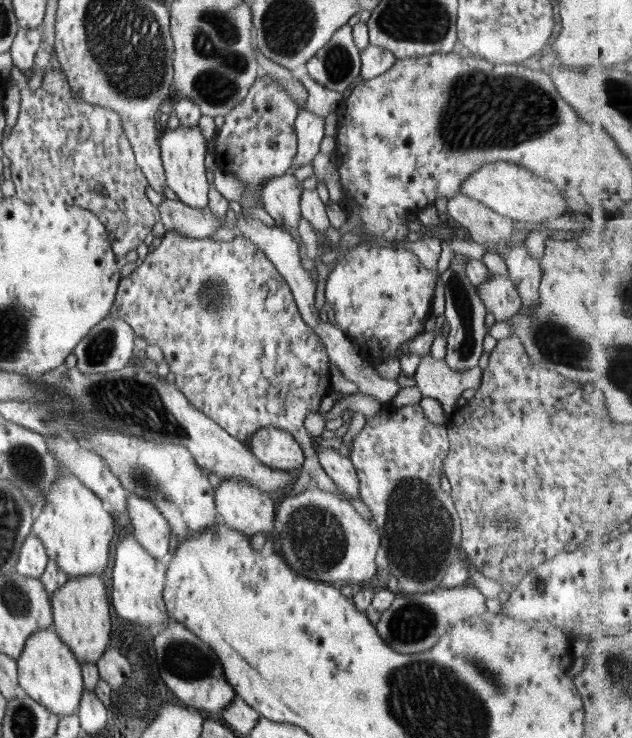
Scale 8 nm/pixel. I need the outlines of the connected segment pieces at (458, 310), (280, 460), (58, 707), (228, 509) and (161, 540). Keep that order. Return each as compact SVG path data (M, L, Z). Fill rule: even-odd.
M454 252L450 265L446 271L440 273L440 282L445 290L445 322L448 331L445 362L452 370L465 371L478 366L482 356L482 342L488 330L485 328L487 310L478 297L466 274L466 262L470 257Z
M266 426L254 432L246 445L265 466L282 471L297 471L304 462L303 450L286 430Z
M53 625L46 630L32 633L26 640L25 648L17 658L18 684L29 698L46 706L60 719L72 716L79 709L84 690L81 664L72 650L62 642Z
M224 479L220 486L216 488L214 495L218 519L221 523L246 534L248 538L252 538L254 534L267 534L270 535L268 538L272 539L276 511L274 510L274 500L271 494L263 493L259 488L245 481Z
M129 494L127 510L132 523L133 538L146 550L150 556L165 560L170 551L172 530L168 520L160 514L153 502Z

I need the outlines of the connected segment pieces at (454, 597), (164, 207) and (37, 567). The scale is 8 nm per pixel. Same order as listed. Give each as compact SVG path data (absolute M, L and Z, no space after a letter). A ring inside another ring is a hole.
M471 584L438 589L427 593L399 593L390 608L381 612L376 624L378 636L392 650L400 654L414 654L434 647L436 641L448 632L450 627L464 619L471 619L487 612L486 597Z
M163 200L157 208L159 221L164 224L166 231L180 232L186 238L208 240L219 227L226 226L226 216L218 218L208 208L189 208L178 200Z
M28 534L18 553L15 571L22 576L40 578L46 570L49 558L42 542L34 534Z

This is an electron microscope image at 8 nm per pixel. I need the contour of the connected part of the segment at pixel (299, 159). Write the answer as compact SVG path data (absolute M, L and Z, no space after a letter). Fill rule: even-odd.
M301 109L296 115L295 130L298 136L298 150L294 155L294 162L287 170L293 172L305 164L311 164L319 152L320 143L324 138L324 118L312 112Z

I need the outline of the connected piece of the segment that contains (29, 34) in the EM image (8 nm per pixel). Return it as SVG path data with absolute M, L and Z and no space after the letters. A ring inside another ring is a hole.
M19 27L16 38L9 48L12 54L13 66L26 72L34 68L34 57L41 43L41 34L37 28L27 29Z

